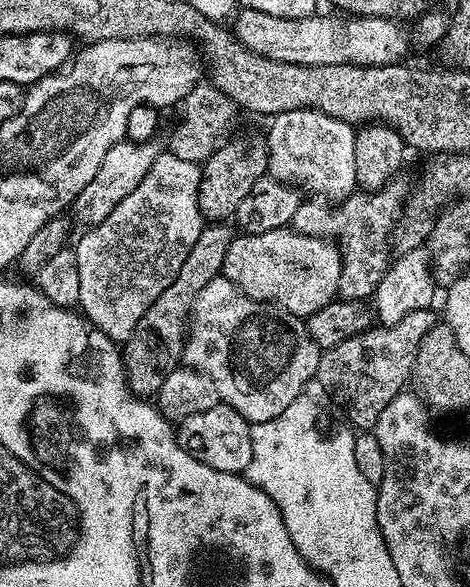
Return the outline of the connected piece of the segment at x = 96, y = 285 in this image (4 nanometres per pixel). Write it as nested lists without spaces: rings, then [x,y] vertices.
[[[172,152],[165,153],[156,154],[153,158],[151,155],[151,165],[153,162],[154,165],[160,166],[156,170],[156,178],[150,179],[151,177],[149,177],[147,179],[148,186],[138,184],[134,188],[130,188],[130,192],[126,192],[126,196],[122,196],[122,200],[118,200],[118,204],[114,204],[114,212],[110,212],[110,216],[106,216],[106,220],[96,230],[84,235],[74,250],[78,260],[78,288],[82,288],[82,304],[79,313],[82,315],[83,321],[109,344],[119,344],[128,335],[130,328],[134,328],[134,324],[138,324],[138,320],[144,315],[146,308],[150,308],[150,304],[154,304],[154,300],[158,300],[158,296],[162,296],[162,292],[166,292],[166,288],[170,288],[180,281],[182,268],[186,268],[186,264],[190,262],[190,256],[194,256],[194,252],[202,241],[202,233],[200,234],[202,223],[198,216],[195,200],[197,167],[186,160],[176,158]]]

